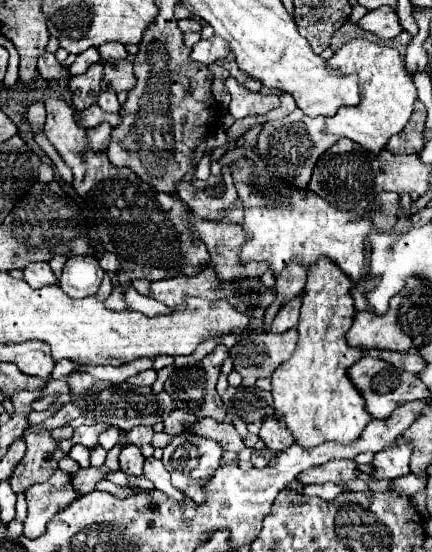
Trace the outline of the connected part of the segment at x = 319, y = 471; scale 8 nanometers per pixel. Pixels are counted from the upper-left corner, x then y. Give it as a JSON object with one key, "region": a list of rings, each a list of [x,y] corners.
{"region":[[[332,460],[322,466],[314,466],[300,474],[302,484],[324,484],[324,482],[334,482],[334,484],[344,484],[350,480],[356,480],[360,476],[360,470],[356,462],[352,460]]]}

